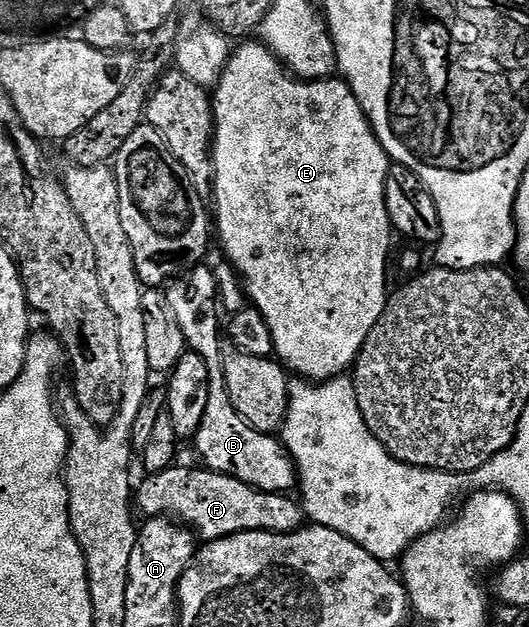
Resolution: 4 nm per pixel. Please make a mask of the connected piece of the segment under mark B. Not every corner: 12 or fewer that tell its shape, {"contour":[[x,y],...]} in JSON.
{"contour":[[198,265],[164,288],[207,364],[195,436],[208,470],[271,495],[298,486],[280,438],[237,416],[223,377],[217,279]]}

